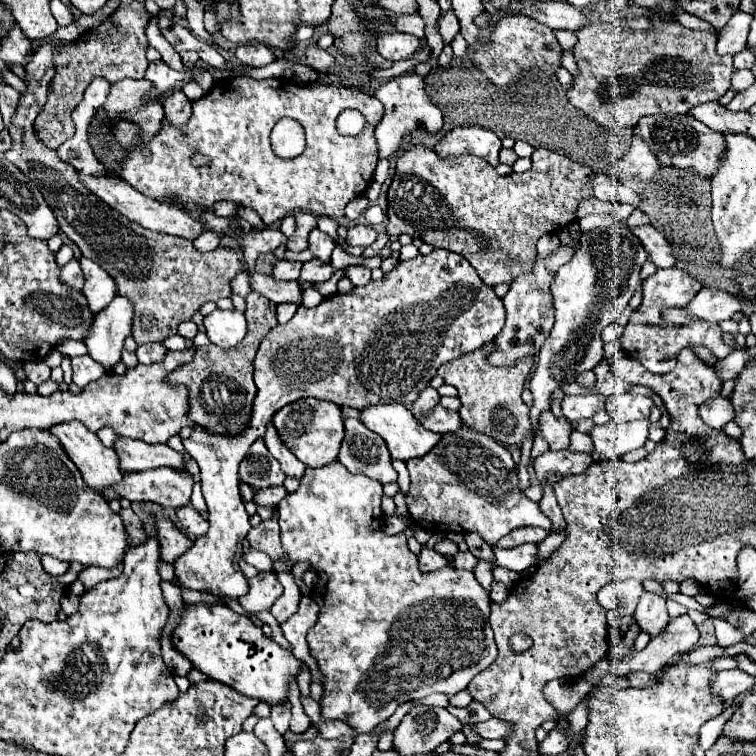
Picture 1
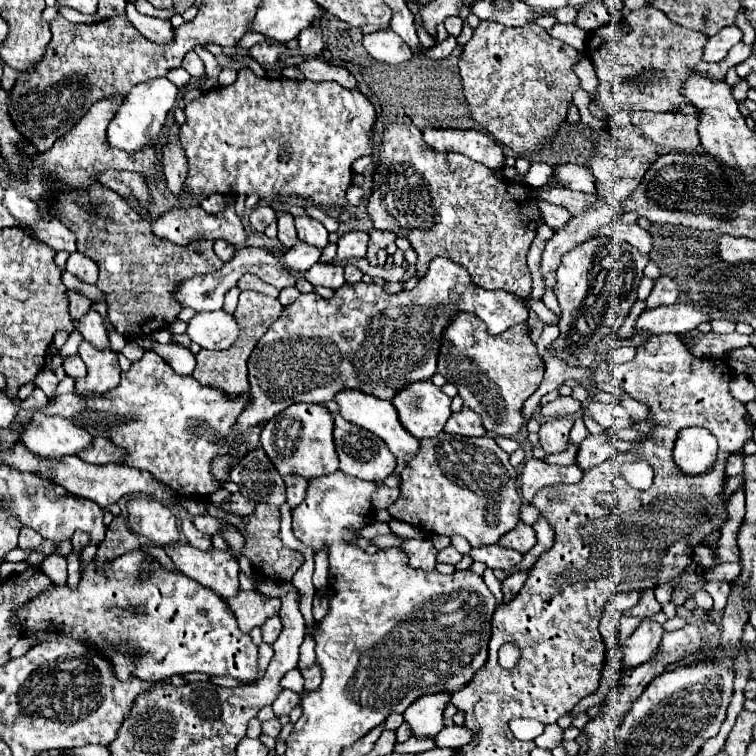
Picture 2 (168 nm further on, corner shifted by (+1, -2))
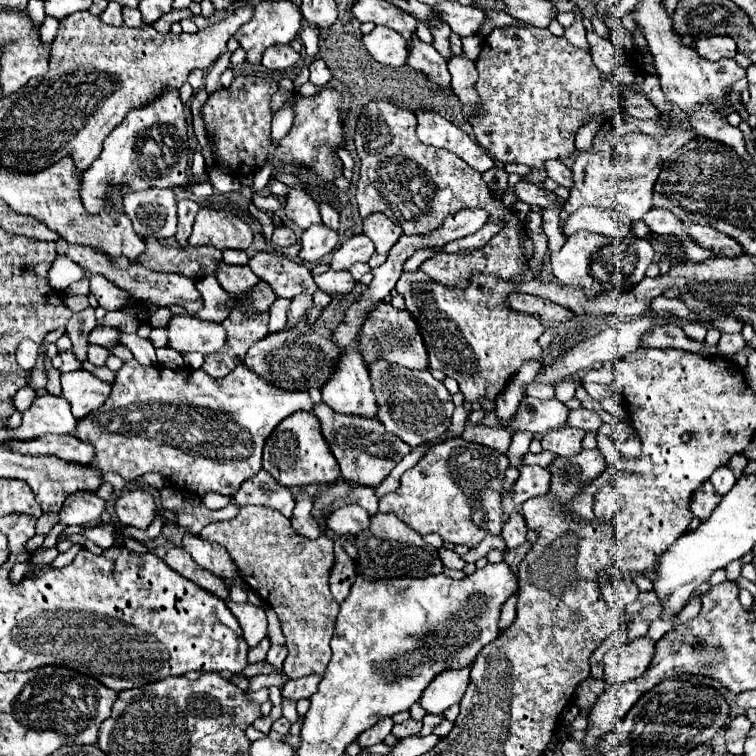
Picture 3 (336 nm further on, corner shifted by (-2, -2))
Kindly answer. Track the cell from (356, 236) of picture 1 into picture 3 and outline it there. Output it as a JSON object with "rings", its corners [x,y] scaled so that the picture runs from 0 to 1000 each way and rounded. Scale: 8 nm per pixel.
{"rings":[[[475,310],[462,315],[448,325],[448,331],[440,336],[440,357],[462,357],[470,347],[488,347],[488,341],[496,336],[496,325],[491,323],[491,315]]]}

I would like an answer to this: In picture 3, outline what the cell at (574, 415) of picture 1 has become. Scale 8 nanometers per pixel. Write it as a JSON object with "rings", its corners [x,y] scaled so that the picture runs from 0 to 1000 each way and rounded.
{"rings":[[[692,526],[687,542],[679,556],[679,569],[700,569],[708,577],[716,577],[726,569],[750,561],[753,540],[739,529],[713,529],[713,526]]]}

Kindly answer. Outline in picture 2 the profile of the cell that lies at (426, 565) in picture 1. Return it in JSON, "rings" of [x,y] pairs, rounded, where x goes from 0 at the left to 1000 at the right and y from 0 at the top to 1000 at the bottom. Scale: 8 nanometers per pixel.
{"rings":[[[534,712],[529,728],[540,735],[540,749],[561,757],[571,757],[577,751],[577,725],[571,714],[553,714],[553,712]]]}

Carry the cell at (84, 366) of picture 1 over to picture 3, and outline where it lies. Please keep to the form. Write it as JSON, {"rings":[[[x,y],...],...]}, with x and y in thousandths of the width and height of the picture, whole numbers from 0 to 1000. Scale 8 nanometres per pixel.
{"rings":[[[89,463],[89,466],[78,466],[78,468],[81,468],[81,474],[83,474],[83,481],[81,481],[81,487],[78,487],[81,492],[94,492],[94,489],[107,487],[102,471],[99,471],[94,463]]]}

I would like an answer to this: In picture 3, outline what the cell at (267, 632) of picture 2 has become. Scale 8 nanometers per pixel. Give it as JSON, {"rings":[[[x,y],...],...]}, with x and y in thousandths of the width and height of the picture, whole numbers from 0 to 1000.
{"rings":[[[358,852],[356,862],[353,862],[353,876],[361,878],[364,884],[372,884],[374,873],[380,870],[380,854],[372,854],[372,852]]]}

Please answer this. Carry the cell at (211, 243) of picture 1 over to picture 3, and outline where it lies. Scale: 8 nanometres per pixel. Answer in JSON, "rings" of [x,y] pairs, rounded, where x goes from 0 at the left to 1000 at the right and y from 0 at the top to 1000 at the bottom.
{"rings":[[[298,331],[295,333],[295,347],[298,349],[327,349],[329,341],[321,331]]]}

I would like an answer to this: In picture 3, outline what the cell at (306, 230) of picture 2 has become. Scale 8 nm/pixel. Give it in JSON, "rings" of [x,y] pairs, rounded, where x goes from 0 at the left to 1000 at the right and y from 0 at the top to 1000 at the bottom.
{"rings":[[[388,249],[382,251],[382,259],[377,265],[377,278],[380,288],[388,291],[401,304],[406,304],[414,296],[427,296],[417,265],[401,251],[388,251]]]}

